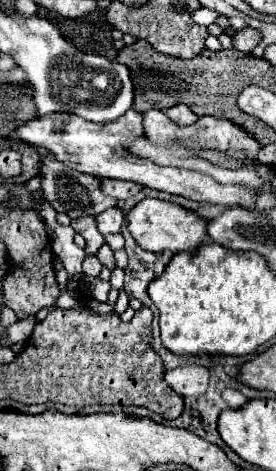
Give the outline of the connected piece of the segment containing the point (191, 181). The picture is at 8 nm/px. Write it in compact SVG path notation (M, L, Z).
M128 110L122 114L118 120L110 124L96 124L88 122L76 114L46 114L46 116L36 116L26 120L26 124L18 124L16 130L18 140L30 144L30 146L42 146L54 154L56 160L64 162L68 168L92 174L98 178L120 178L120 180L132 180L136 184L154 188L154 190L164 190L172 194L180 194L186 198L192 198L196 202L208 202L208 204L240 204L242 208L254 210L254 198L256 192L246 188L246 186L224 186L212 180L206 174L182 170L182 168L164 168L154 162L144 162L136 156L132 156L126 150L126 142L132 140L134 136L144 134L142 126L142 112L138 110Z

